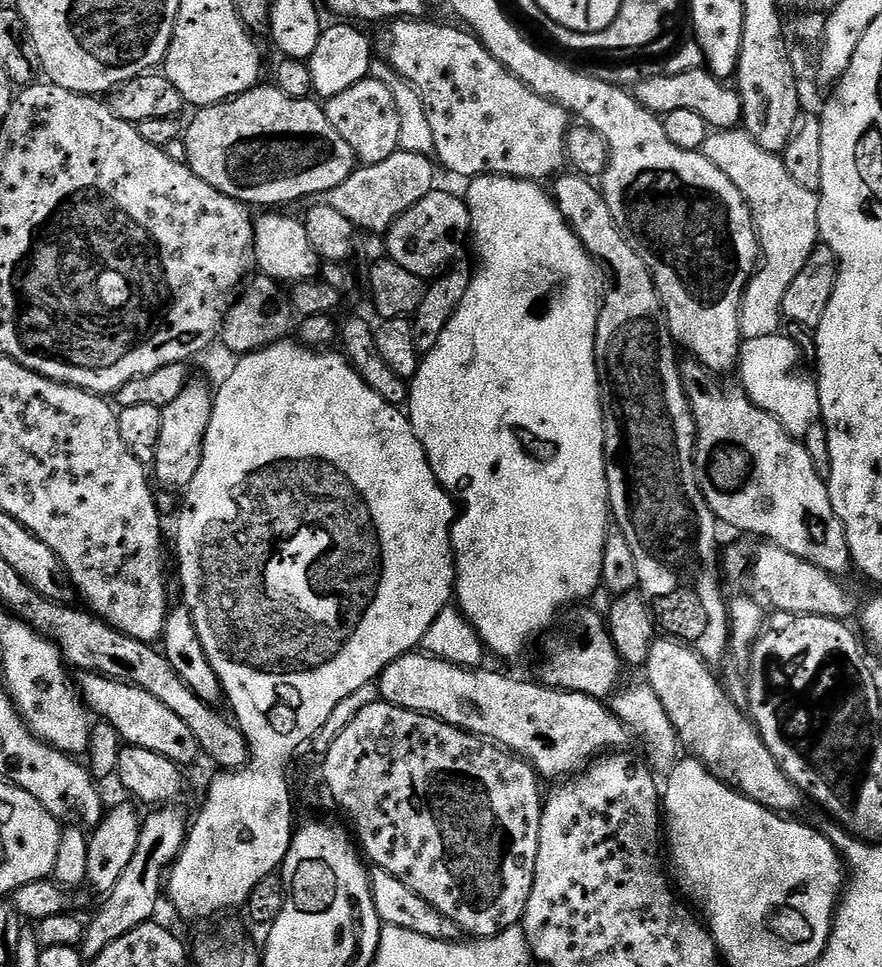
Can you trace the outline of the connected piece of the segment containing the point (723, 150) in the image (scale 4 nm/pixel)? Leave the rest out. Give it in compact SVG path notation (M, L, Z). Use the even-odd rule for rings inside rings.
M736 134L709 135L702 151L707 160L714 162L714 166L718 166L718 170L722 170L722 174L726 174L726 178L730 178L734 186L738 186L738 190L744 195L744 201L748 204L748 209L752 211L753 220L756 221L756 235L760 238L762 259L756 271L752 273L748 287L744 289L744 297L740 303L740 335L744 340L766 338L781 331L782 298L786 298L786 290L790 290L790 282L798 278L802 266L806 266L806 258L810 258L810 254L818 247L820 197L810 190L802 190L802 186L798 186L798 182L794 182L794 178L786 174L784 161L777 153L762 150L762 146L758 146L758 142L751 140L747 134L732 135Z

